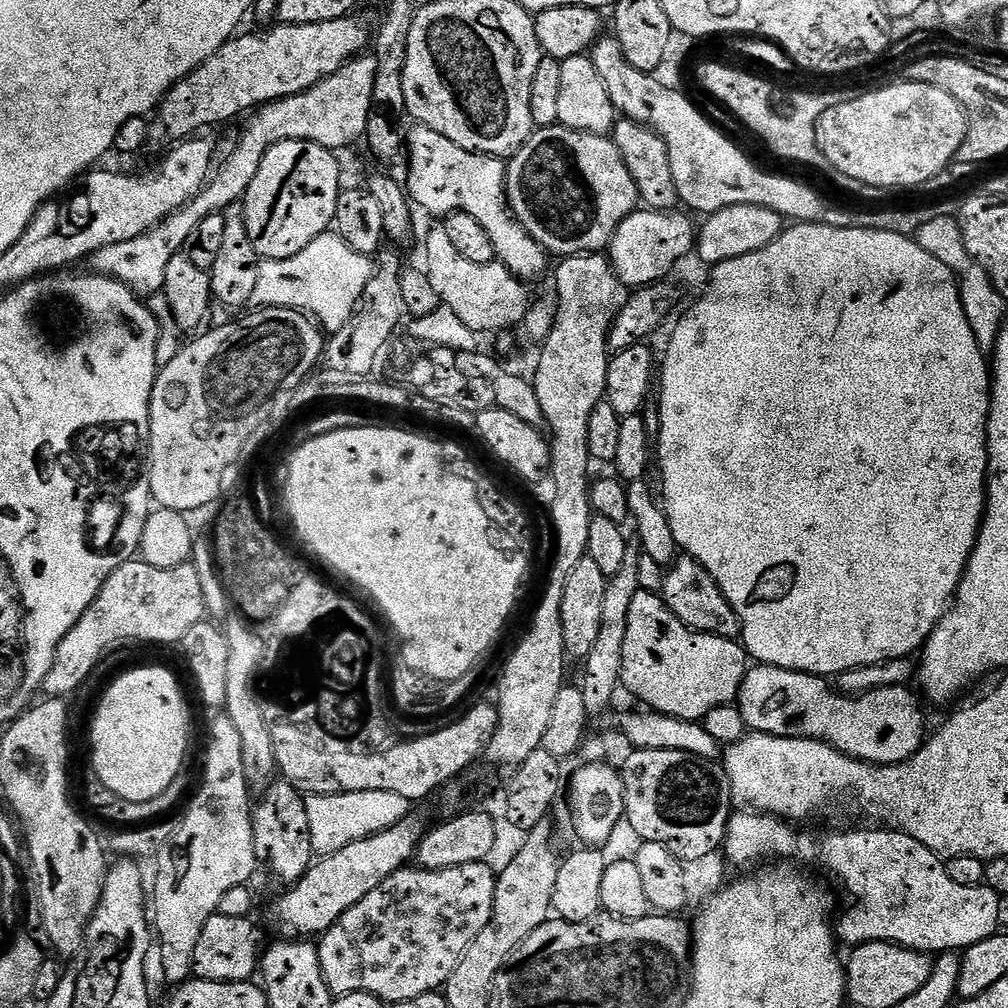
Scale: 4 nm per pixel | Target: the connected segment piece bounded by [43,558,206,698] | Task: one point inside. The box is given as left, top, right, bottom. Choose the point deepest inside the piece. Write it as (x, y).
(141, 603)

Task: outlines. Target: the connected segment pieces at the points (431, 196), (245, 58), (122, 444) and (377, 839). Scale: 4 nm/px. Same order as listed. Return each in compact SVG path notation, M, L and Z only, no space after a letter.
M412 126L409 132L407 129L406 152L407 148L406 192L417 209L425 208L437 218L449 216L451 212L465 212L470 218L478 218L482 230L494 242L498 260L524 282L531 282L547 270L549 253L514 219L508 207L506 164L501 157L471 152L423 126Z
M347 15L343 16L342 18L338 18L337 20L331 20L330 22L314 22L313 24L277 23L275 25L276 28L270 29L269 32L252 32L249 34L249 36L243 36L243 34L240 34L235 38L226 41L225 44L223 44L222 47L220 47L219 50L214 53L213 56L211 56L206 62L202 62L202 66L198 66L190 73L189 76L179 80L176 85L174 85L172 89L165 94L158 109L158 117L160 116L161 126L173 136L173 141L183 142L189 138L195 137L197 134L203 133L200 132L203 130L203 128L212 128L215 126L215 124L228 124L232 119L235 118L235 116L242 115L241 117L243 117L249 110L255 110L262 104L268 104L271 102L271 100L281 100L287 96L293 96L299 92L310 90L313 86L315 86L315 84L322 82L327 78L327 76L337 72L342 65L348 63L350 60L356 59L357 56L361 55L361 53L367 49L364 48L367 46L367 44L369 47L370 32L367 32L367 30L364 29L358 21L352 19L353 17L351 15Z
M96 420L96 424L84 424L84 428L76 428L76 432L68 436L68 448L60 452L60 472L64 472L68 480L76 480L76 484L88 492L88 500L84 500L87 539L94 538L92 514L96 506L108 504L118 508L118 520L112 538L102 550L94 550L95 556L104 556L104 552L112 552L112 548L116 548L116 532L124 528L124 516L128 516L128 504L132 504L132 472L144 472L144 476L150 476L149 442L150 430L147 424L136 420Z
M409 814L402 822L378 834L350 842L350 846L342 846L342 850L334 854L319 857L305 876L291 885L288 893L273 906L272 916L284 931L281 933L288 938L316 938L328 932L350 906L362 902L370 890L375 890L383 880L390 878L390 874L415 857L425 831L426 824L416 814Z

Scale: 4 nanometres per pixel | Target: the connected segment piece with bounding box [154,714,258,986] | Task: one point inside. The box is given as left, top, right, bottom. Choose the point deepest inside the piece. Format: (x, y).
(212, 851)

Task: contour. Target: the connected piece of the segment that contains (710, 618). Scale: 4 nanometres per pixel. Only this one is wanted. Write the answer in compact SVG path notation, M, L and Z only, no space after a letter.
M687 554L677 555L664 574L662 595L666 606L678 619L694 632L709 632L712 636L724 636L736 640L740 636L740 619L714 582L714 578L697 560Z

